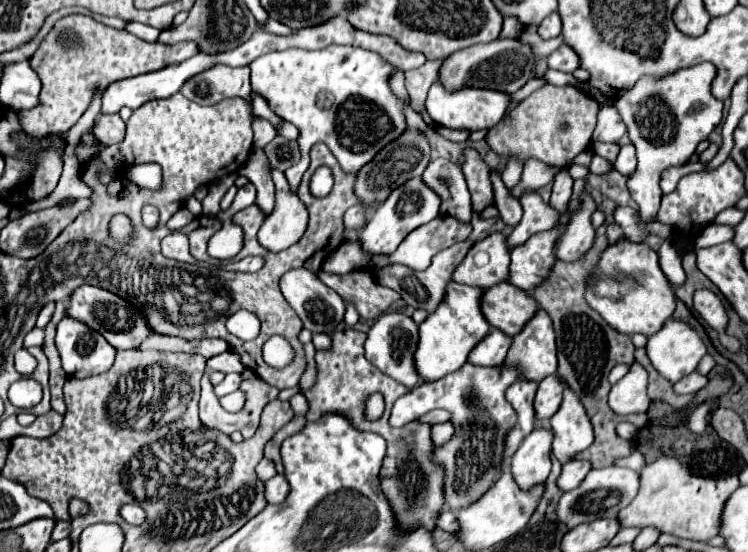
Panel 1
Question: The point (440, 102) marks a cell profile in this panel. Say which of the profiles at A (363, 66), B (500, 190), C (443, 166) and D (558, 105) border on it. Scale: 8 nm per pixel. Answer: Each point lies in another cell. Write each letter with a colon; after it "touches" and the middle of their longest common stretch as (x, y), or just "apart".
A: apart
B: apart
C: apart
D: touches (496, 123)

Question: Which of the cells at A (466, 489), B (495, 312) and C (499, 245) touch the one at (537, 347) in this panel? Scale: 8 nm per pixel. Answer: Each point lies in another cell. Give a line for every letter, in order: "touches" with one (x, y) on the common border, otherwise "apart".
A: touches (515, 367)
B: touches (524, 323)
C: apart

